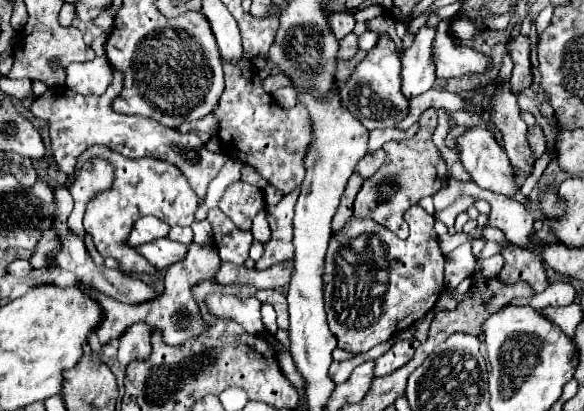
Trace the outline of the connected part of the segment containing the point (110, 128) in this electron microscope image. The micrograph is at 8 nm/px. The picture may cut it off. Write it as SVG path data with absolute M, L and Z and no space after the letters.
M109 62L112 69L113 80L108 90L102 96L80 96L68 90L66 86L54 86L48 88L44 96L38 96L32 104L32 112L36 118L44 118L50 124L50 140L52 140L52 156L58 162L60 170L66 174L72 174L76 158L92 144L104 144L112 148L114 152L120 152L128 158L158 158L174 164L182 170L182 174L188 178L192 190L204 198L206 188L212 178L220 172L220 168L226 164L228 156L224 152L210 152L206 144L198 138L198 134L188 132L182 134L174 128L162 126L160 122L146 118L146 116L126 116L112 110L112 94L123 88L123 74L116 70Z

